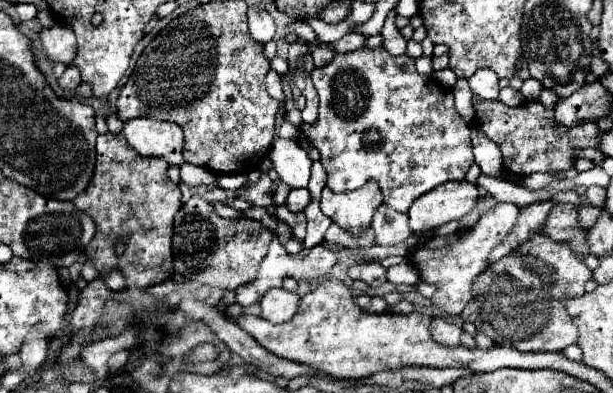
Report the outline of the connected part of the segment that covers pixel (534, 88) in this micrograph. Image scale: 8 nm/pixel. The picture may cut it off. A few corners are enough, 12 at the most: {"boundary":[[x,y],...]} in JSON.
{"boundary":[[526,79],[520,93],[526,101],[538,101],[542,83]]}

